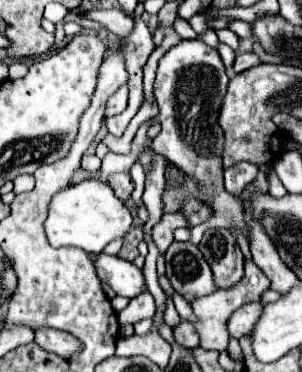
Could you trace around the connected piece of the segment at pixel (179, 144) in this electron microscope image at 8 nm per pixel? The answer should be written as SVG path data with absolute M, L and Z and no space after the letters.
M184 39L158 61L156 69L156 103L160 107L158 119L162 125L160 135L152 141L152 149L166 159L170 159L176 167L180 167L186 175L190 175L200 193L208 197L206 205L212 209L210 217L192 229L192 243L200 243L200 237L210 227L226 227L236 229L250 241L250 227L244 219L242 203L224 189L224 167L222 167L222 151L224 151L224 131L218 125L218 115L222 107L222 99L226 95L228 77L224 63L216 49L208 47L200 39Z

